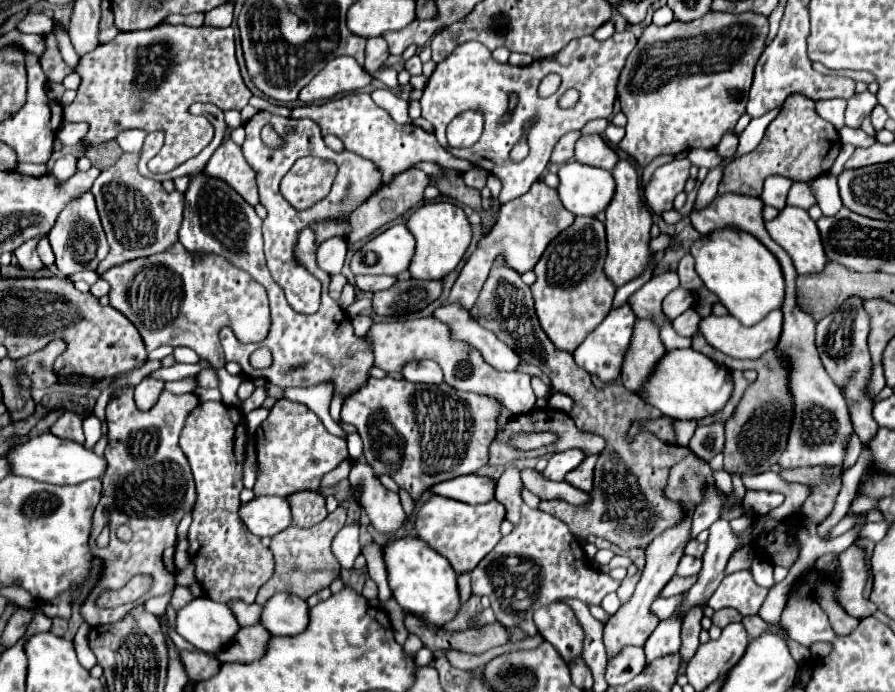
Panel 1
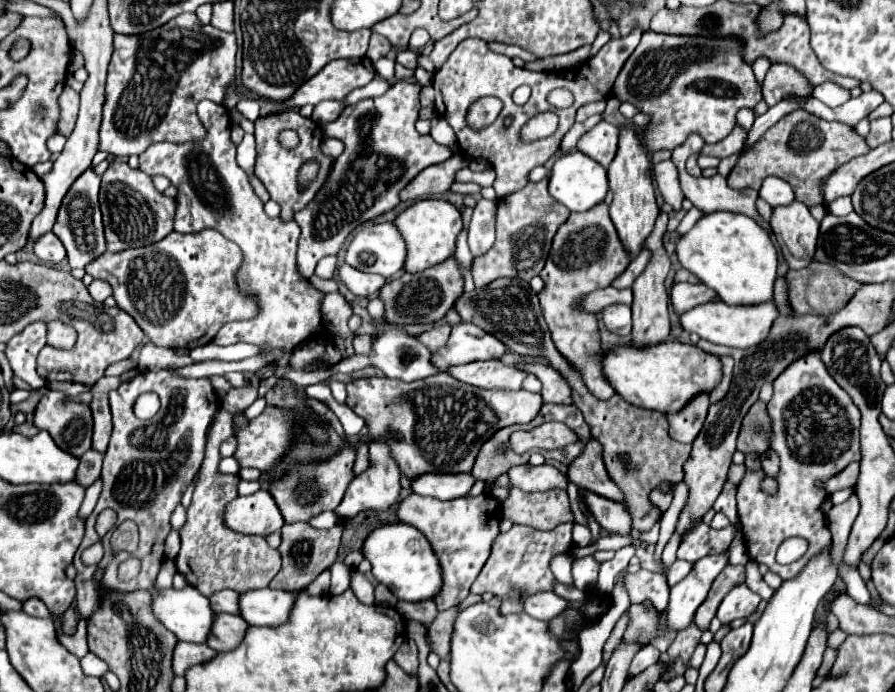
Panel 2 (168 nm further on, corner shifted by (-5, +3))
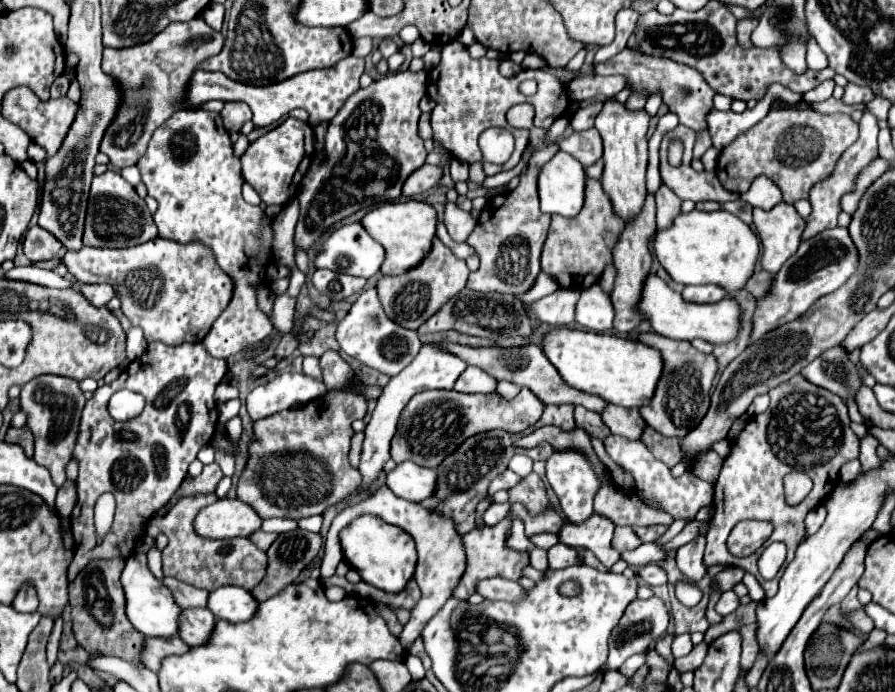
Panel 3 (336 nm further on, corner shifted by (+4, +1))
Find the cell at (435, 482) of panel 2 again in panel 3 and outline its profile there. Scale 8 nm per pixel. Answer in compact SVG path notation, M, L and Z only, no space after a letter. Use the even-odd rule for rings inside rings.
M404 461L386 475L386 485L402 499L424 501L432 495L436 487L436 473L434 469L426 469L412 461Z

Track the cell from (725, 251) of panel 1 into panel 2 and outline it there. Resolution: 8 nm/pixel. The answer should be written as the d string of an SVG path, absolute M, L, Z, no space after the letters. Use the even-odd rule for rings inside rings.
M711 213L709 217L701 217L689 233L679 237L677 257L687 271L691 271L703 285L713 289L717 297L729 305L759 305L773 299L773 285L777 277L777 249L769 233L745 215Z

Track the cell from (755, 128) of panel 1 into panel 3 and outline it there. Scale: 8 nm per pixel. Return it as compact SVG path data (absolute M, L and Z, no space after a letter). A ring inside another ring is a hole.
M848 83L844 87L844 95L842 95L842 101L848 103L848 105L856 105L856 103L868 103L872 101L876 95L864 87L864 85L854 85L854 83Z

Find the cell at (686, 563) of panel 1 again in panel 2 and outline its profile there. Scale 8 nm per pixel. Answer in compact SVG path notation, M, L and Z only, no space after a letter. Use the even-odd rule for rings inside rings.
M677 559L677 561L671 565L671 569L669 569L669 577L667 577L669 585L673 587L673 585L677 585L681 579L685 579L685 577L691 573L693 565L695 565L695 563L689 563L689 561Z

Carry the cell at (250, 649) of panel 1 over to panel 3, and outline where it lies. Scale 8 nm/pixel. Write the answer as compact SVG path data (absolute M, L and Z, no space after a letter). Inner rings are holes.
M184 609L180 615L178 637L184 643L188 643L190 647L202 645L208 641L212 627L214 627L212 611L208 611L208 609Z

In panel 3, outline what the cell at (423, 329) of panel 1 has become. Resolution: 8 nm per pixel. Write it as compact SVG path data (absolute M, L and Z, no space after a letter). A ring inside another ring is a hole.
M468 367L456 381L454 391L460 393L492 393L496 389L496 379L480 371L478 367Z

